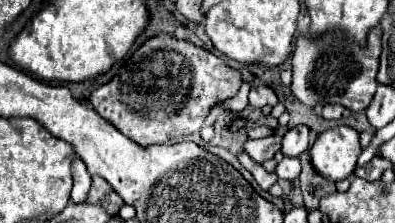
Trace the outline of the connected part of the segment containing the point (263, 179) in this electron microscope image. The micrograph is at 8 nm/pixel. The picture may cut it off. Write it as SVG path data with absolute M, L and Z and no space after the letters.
M237 157L239 159L239 163L255 177L255 181L257 181L257 185L261 187L261 189L269 189L275 181L277 181L277 175L275 173L267 173L265 169L263 169L263 165L259 165L259 163L255 163L255 161L251 161L249 157Z

